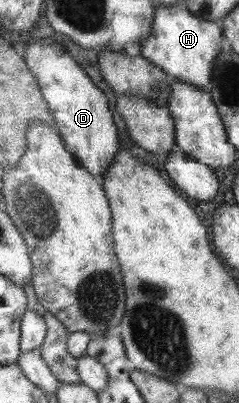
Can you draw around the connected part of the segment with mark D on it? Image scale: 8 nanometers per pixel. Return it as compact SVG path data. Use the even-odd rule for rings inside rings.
M30 38L26 46L21 48L21 53L33 70L42 96L54 117L56 130L65 142L65 148L90 176L102 176L112 164L114 154L118 152L118 136L108 112L108 102L104 94L94 84L90 84L90 78L68 54L48 54L62 52L56 43L58 42L49 38Z

